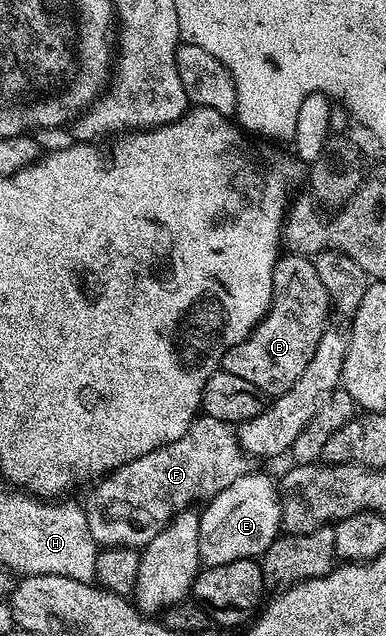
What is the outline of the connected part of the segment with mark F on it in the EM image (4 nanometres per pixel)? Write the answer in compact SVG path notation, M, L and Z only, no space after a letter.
M208 414L198 416L178 440L119 466L91 487L88 499L82 502L90 532L104 548L143 548L181 510L189 509L195 498L211 500L219 490L246 476L248 461L233 423Z

